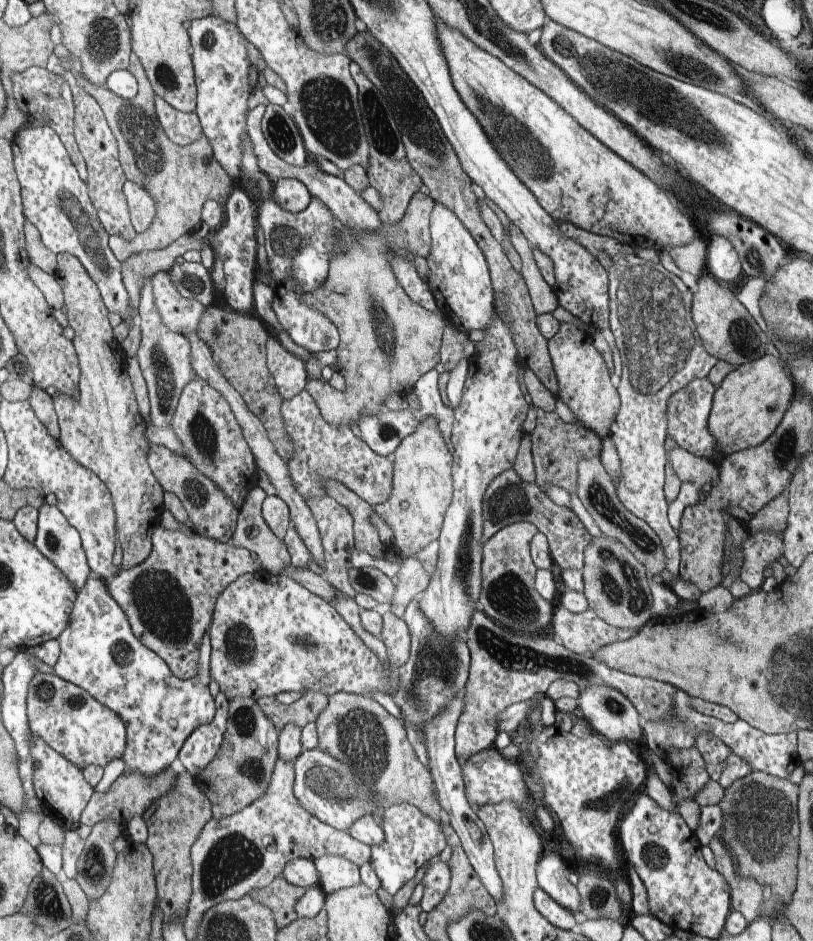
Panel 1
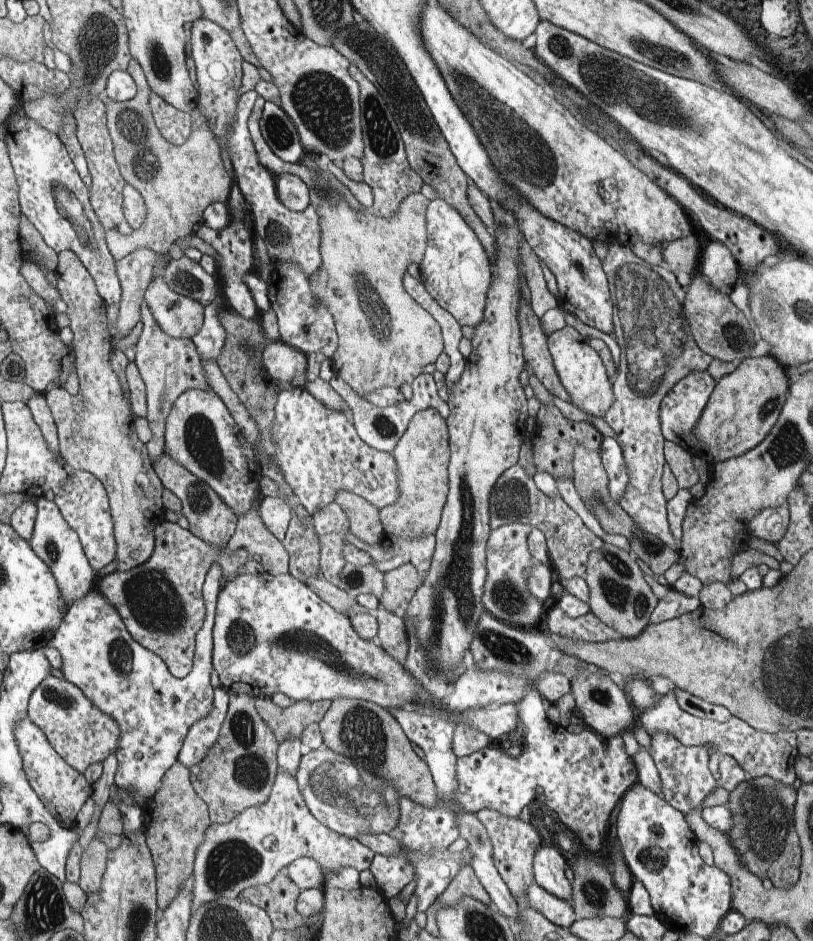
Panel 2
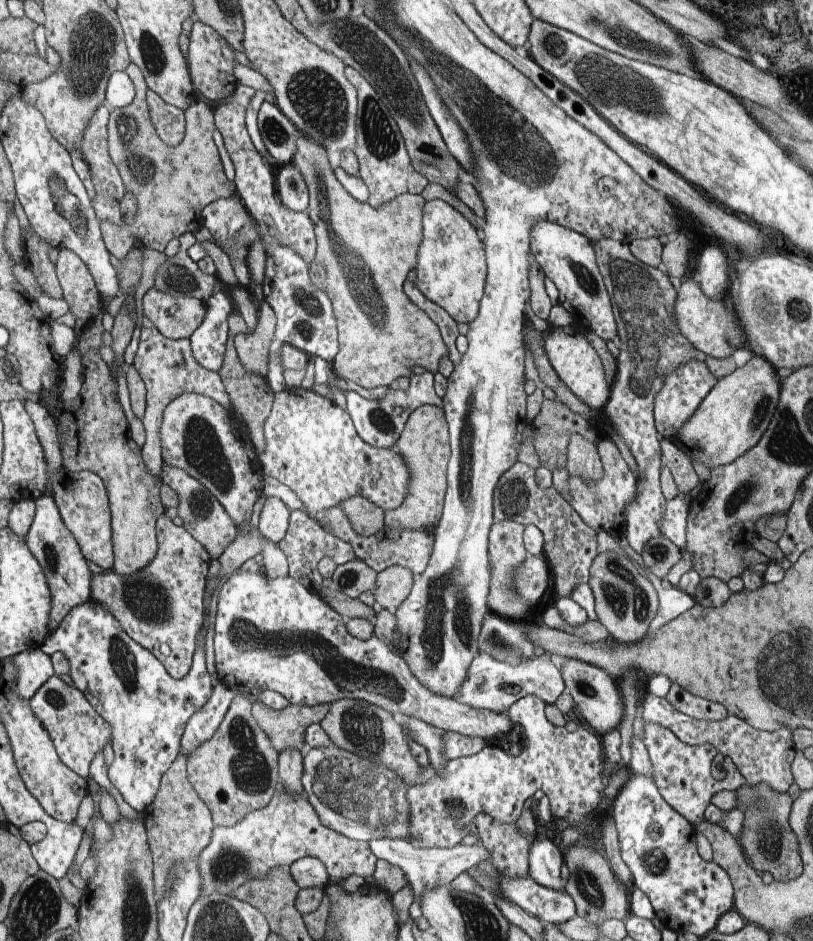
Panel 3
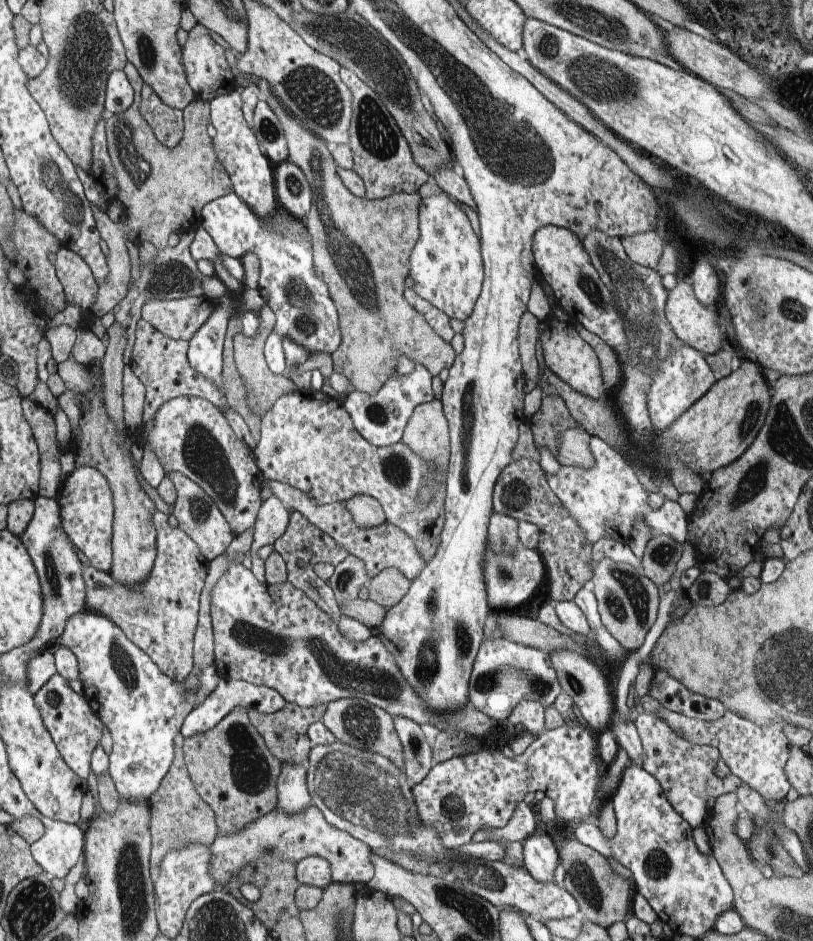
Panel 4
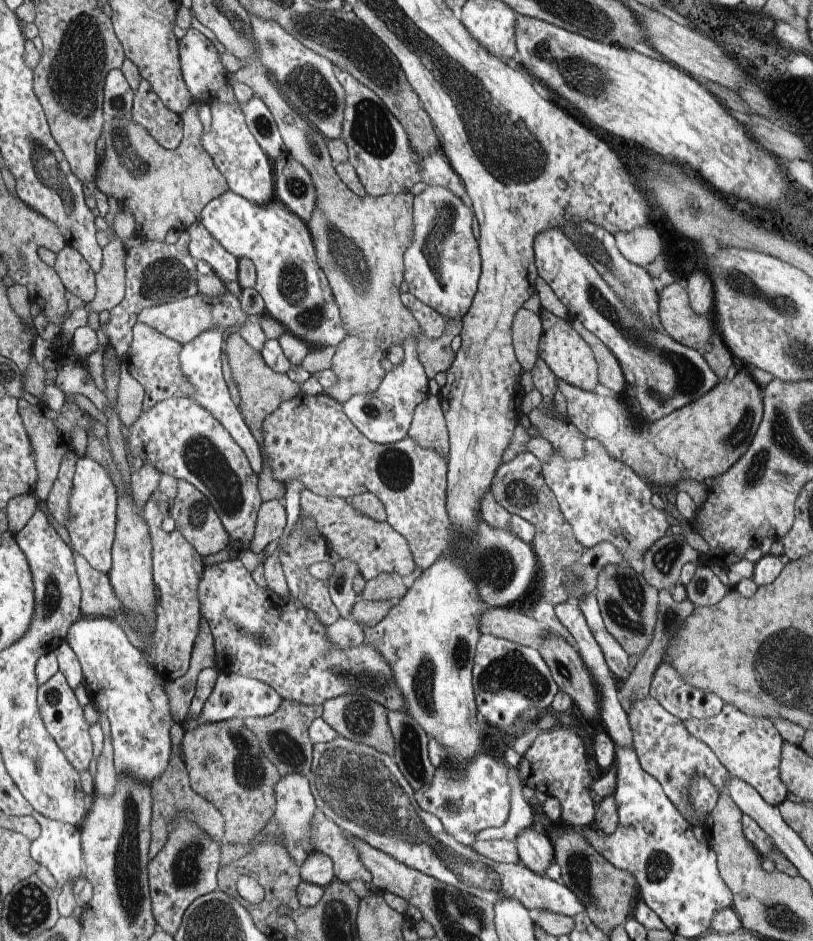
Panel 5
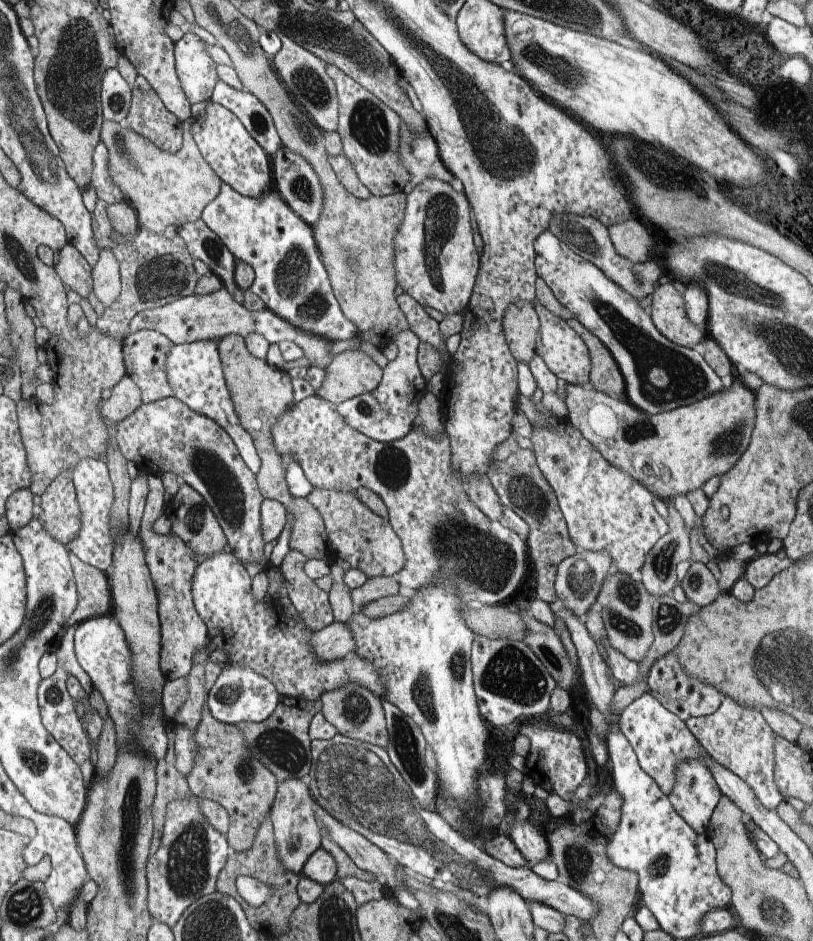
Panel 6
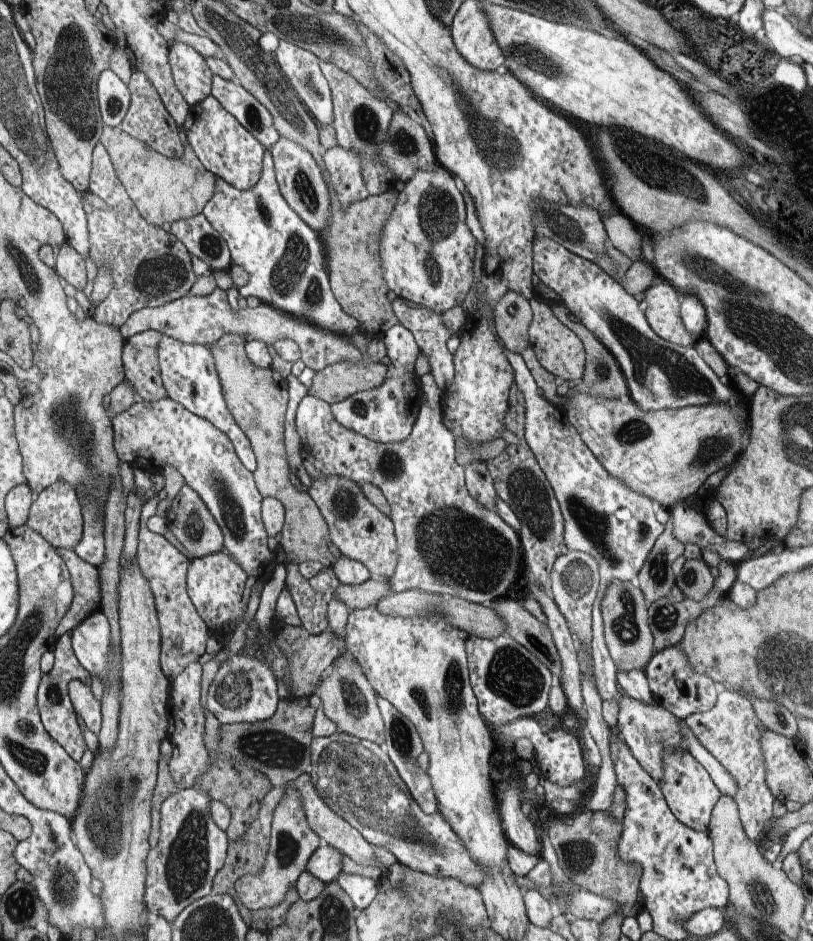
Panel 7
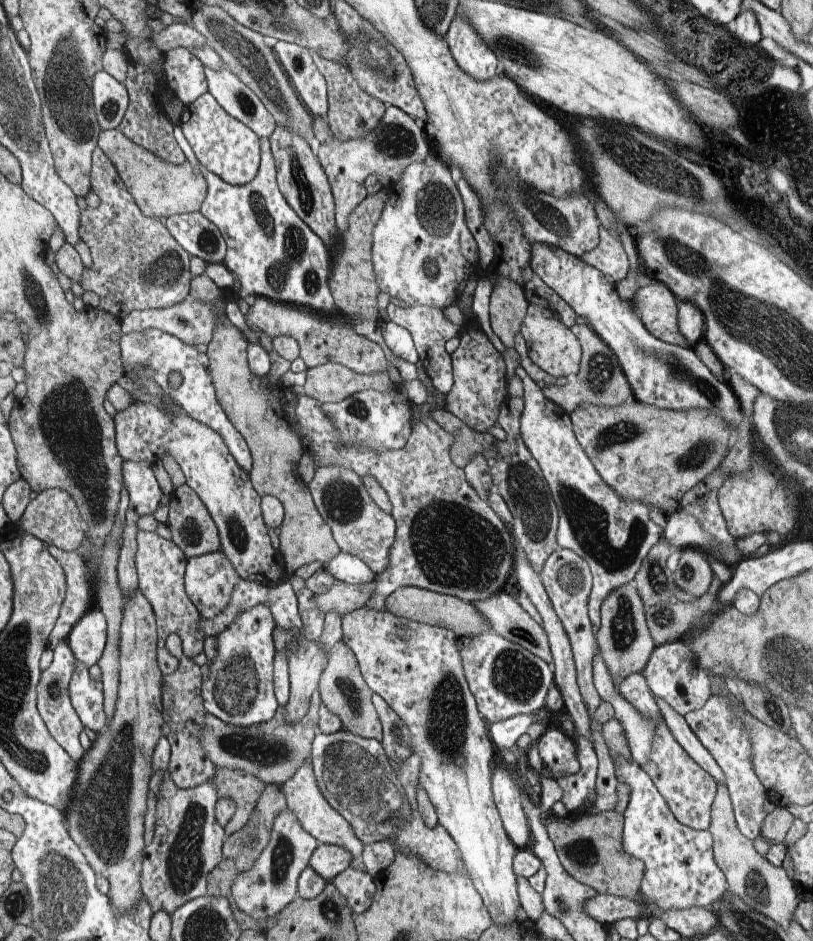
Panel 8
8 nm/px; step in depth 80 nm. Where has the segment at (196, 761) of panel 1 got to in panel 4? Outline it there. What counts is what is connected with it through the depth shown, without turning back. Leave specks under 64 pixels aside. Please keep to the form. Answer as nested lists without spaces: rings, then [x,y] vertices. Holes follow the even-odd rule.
[[[221,680],[218,682],[216,689],[200,704],[197,706],[193,713],[185,719],[184,725],[181,727],[181,733],[184,739],[196,734],[204,734],[208,730],[212,730],[222,718],[225,718],[238,706],[244,708],[248,712],[256,709],[260,714],[274,714],[281,710],[286,705],[286,700],[272,688],[261,685],[256,686],[253,683],[245,682],[242,680]]]

